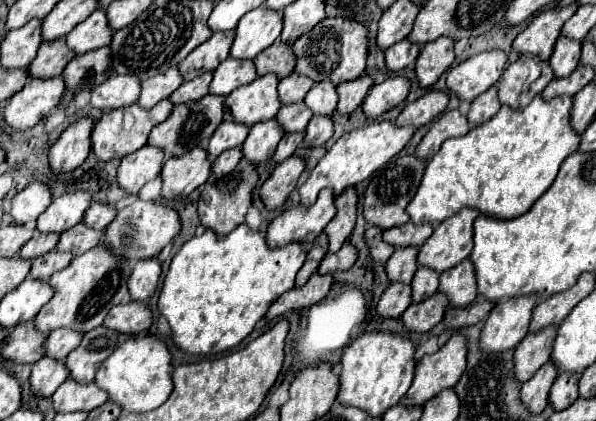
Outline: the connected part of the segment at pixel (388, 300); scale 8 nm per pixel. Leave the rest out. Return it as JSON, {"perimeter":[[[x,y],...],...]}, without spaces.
{"perimeter":[[[393,283],[377,303],[377,315],[381,319],[397,319],[411,305],[411,287],[403,283]]]}

